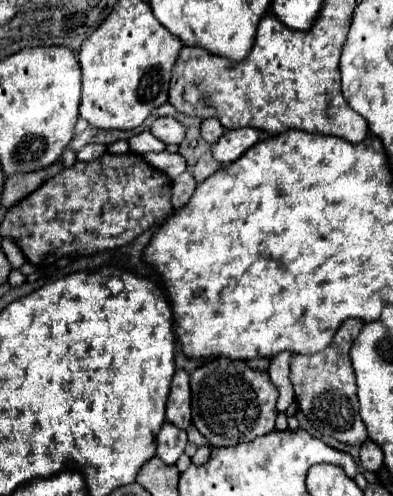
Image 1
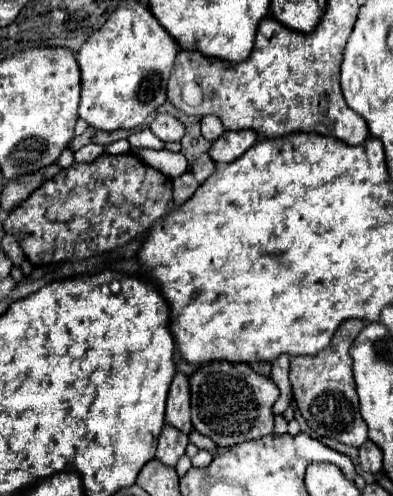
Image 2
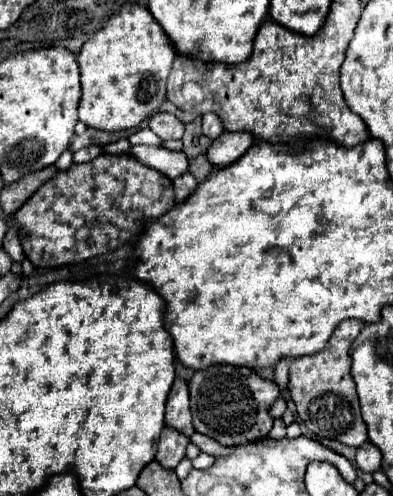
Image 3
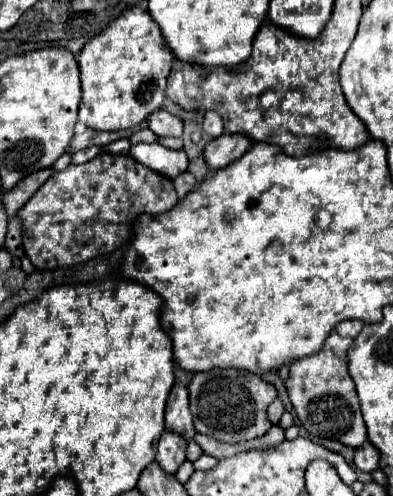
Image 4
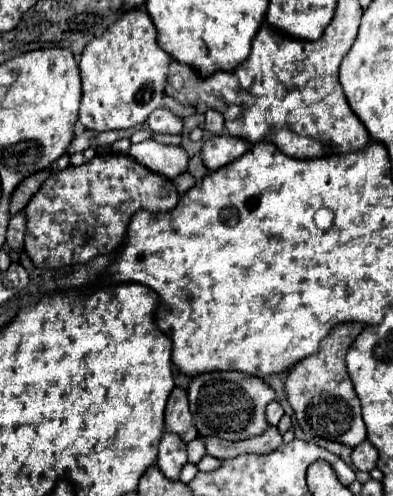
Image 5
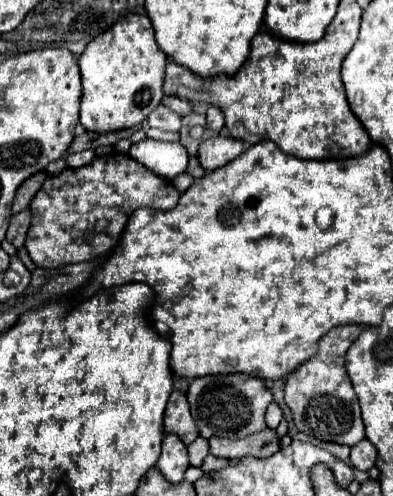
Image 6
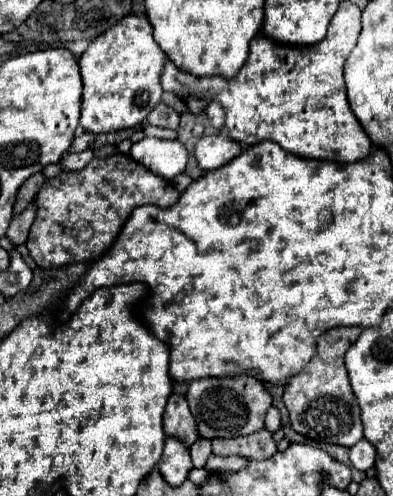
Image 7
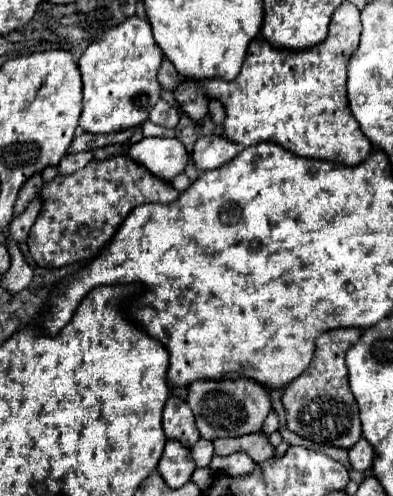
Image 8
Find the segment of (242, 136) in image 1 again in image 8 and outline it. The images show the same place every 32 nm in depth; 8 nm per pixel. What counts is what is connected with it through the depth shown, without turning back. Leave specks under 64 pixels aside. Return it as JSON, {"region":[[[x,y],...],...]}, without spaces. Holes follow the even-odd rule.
{"region":[[[200,136],[194,144],[192,158],[200,170],[214,170],[230,162],[238,152],[240,146],[224,136]]]}

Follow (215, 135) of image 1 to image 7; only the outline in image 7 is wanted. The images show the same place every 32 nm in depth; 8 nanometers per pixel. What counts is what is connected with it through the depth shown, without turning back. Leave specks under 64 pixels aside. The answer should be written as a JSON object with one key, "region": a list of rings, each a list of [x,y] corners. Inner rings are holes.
{"region":[[[208,104],[206,116],[208,116],[208,120],[210,120],[210,124],[212,124],[214,128],[220,130],[220,128],[224,126],[224,110],[222,110],[218,104]]]}

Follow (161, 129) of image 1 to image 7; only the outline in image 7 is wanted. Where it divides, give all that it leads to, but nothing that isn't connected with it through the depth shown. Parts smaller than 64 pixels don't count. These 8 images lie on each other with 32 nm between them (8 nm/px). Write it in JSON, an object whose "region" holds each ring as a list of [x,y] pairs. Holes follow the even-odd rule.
{"region":[[[164,102],[158,104],[150,114],[148,114],[148,124],[158,126],[158,128],[170,128],[170,130],[178,130],[180,126],[180,116],[166,106]]]}

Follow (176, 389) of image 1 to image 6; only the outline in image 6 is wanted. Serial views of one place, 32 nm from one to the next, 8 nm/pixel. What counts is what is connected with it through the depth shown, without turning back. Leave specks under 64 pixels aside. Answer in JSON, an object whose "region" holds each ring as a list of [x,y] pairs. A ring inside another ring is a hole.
{"region":[[[174,390],[168,398],[168,406],[164,412],[164,430],[166,434],[176,434],[184,444],[190,444],[198,436],[198,428],[192,420],[186,394]]]}

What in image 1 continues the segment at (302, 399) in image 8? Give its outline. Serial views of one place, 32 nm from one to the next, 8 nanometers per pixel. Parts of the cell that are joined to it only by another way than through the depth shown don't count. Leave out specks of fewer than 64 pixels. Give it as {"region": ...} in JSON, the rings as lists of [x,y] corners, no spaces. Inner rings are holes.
{"region":[[[346,320],[338,328],[332,344],[326,350],[318,354],[292,354],[290,360],[290,380],[294,384],[296,400],[302,414],[312,422],[318,432],[352,446],[366,440],[366,426],[358,414],[356,376],[348,356],[348,350],[358,336],[362,324],[362,320]]]}

